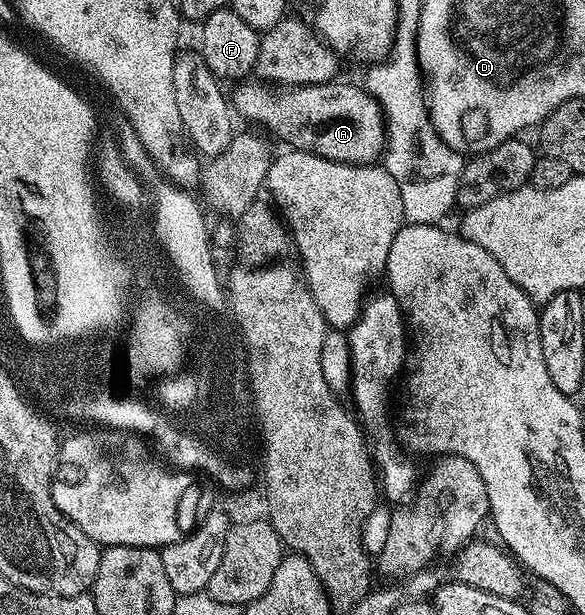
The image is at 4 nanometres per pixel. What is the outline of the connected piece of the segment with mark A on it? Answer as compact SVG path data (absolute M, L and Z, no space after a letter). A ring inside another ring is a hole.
M243 80L235 91L229 94L229 102L234 113L247 122L256 122L264 126L268 135L276 134L293 150L303 150L307 154L316 154L325 160L333 160L350 166L369 166L382 159L387 149L387 119L383 117L383 107L362 85L350 86L347 82L332 80L319 82L315 86L276 86L262 80Z

